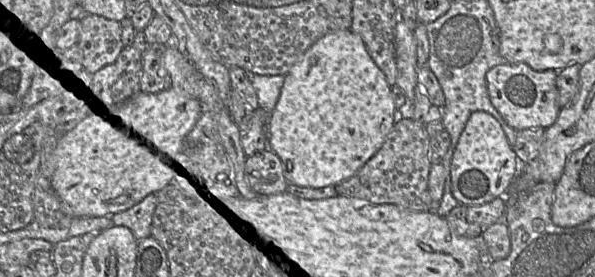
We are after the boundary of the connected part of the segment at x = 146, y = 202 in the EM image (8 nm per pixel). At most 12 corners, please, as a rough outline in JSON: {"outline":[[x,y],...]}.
{"outline":[[156,193],[113,215],[136,241],[151,236]]}

